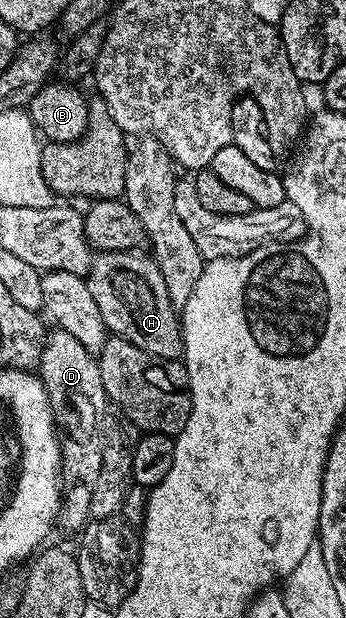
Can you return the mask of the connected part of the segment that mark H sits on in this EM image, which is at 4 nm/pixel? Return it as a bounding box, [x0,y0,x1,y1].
[86,252,184,360]

